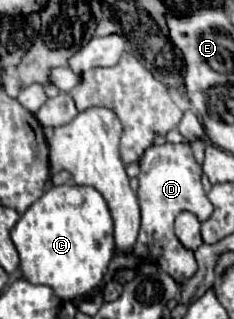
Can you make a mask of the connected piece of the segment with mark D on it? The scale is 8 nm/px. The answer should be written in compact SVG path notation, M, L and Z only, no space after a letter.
M187 142L155 146L155 152L157 152L157 158L151 162L147 170L139 174L137 198L141 206L141 230L139 230L139 238L133 252L135 256L147 262L159 264L169 276L177 280L177 284L181 284L183 280L189 280L195 274L197 262L193 258L193 252L185 250L185 246L175 236L173 220L179 212L187 210L187 212L193 212L203 222L211 216L213 206L203 192L201 166L195 160L191 146Z

